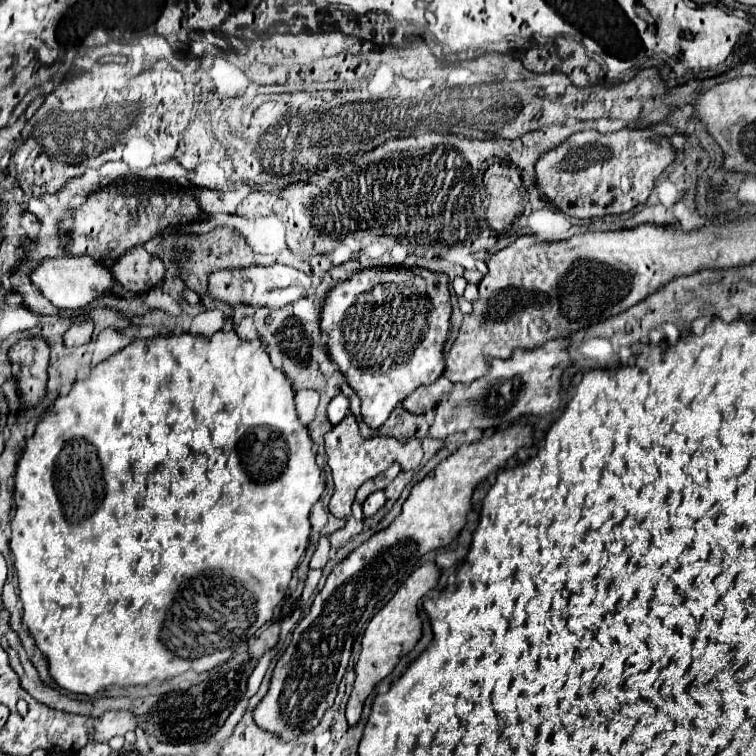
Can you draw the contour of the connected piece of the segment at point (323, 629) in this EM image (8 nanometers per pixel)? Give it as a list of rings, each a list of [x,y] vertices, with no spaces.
[[[513,425],[475,443],[463,443],[425,479],[415,483],[403,503],[401,515],[387,529],[375,533],[333,567],[325,587],[315,595],[309,613],[295,627],[287,651],[277,661],[263,703],[255,707],[255,723],[261,729],[273,731],[285,741],[293,741],[321,721],[325,709],[333,705],[353,643],[363,625],[375,615],[375,607],[425,553],[447,547],[461,533],[471,511],[473,487],[487,479],[491,471],[505,467],[509,457],[521,447],[531,447],[533,433],[535,429],[531,425]]]

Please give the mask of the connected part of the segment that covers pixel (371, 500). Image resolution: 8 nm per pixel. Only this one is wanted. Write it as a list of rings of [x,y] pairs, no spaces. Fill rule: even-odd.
[[[375,491],[373,495],[369,495],[369,497],[365,499],[365,503],[363,503],[363,513],[365,513],[365,517],[375,515],[375,513],[385,505],[385,501],[387,501],[385,491]]]

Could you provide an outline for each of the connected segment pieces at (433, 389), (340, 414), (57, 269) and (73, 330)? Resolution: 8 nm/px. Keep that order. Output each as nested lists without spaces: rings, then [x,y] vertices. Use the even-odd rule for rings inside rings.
[[[443,377],[443,379],[439,379],[439,381],[431,383],[431,385],[419,387],[411,397],[407,397],[407,399],[403,401],[403,407],[405,407],[409,413],[425,415],[425,413],[429,413],[429,411],[433,411],[433,409],[437,407],[439,399],[441,399],[447,391],[451,391],[451,387],[453,387],[453,383],[451,383],[447,377]]]
[[[339,393],[339,395],[329,403],[327,413],[329,413],[329,421],[331,421],[333,425],[337,425],[337,423],[349,413],[349,401],[347,401],[347,397],[345,397],[343,393]]]
[[[59,257],[59,259],[45,259],[31,275],[33,285],[37,285],[43,295],[59,309],[81,309],[103,295],[115,295],[115,277],[109,267],[101,261],[87,259],[87,257]]]
[[[81,321],[69,327],[69,331],[63,335],[63,343],[65,347],[77,347],[77,345],[85,345],[91,341],[91,331],[93,331],[93,323],[91,321]]]

